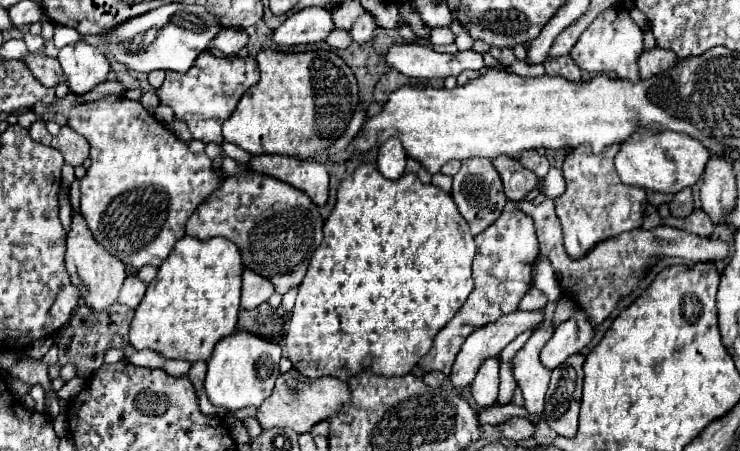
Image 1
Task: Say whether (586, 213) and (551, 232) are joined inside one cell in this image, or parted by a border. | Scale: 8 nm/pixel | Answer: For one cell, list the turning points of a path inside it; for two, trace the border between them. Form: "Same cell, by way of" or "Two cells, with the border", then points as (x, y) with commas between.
Two cells, with the border (555, 201), (556, 216), (558, 217), (558, 220), (560, 220), (561, 222), (561, 227), (563, 230), (564, 248), (568, 255)

